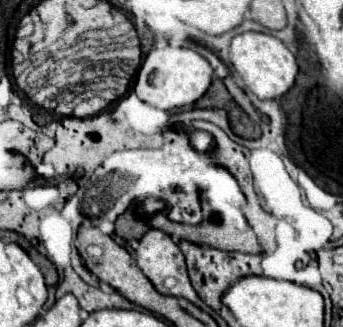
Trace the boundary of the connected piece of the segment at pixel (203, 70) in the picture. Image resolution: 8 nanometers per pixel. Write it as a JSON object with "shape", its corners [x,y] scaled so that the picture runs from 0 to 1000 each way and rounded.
{"shape":[[[446,147],[423,171],[399,220],[394,281],[417,312],[452,330],[516,336],[516,330],[569,318],[615,263],[615,239],[621,239],[615,196],[569,153],[557,147]]]}

